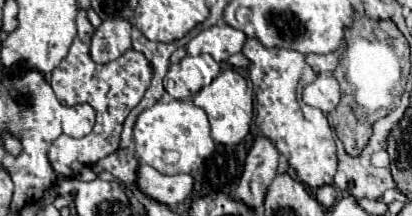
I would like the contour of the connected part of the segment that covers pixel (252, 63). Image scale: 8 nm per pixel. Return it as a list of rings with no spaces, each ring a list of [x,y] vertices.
[[[253,38],[245,42],[241,52],[249,60],[247,72],[257,96],[255,126],[263,132],[263,136],[273,140],[281,154],[285,154],[289,166],[303,184],[309,188],[333,184],[333,176],[337,172],[337,152],[331,126],[321,110],[309,108],[305,102],[301,102],[305,86],[315,80],[315,72],[305,62],[305,56],[285,48],[267,50]]]

